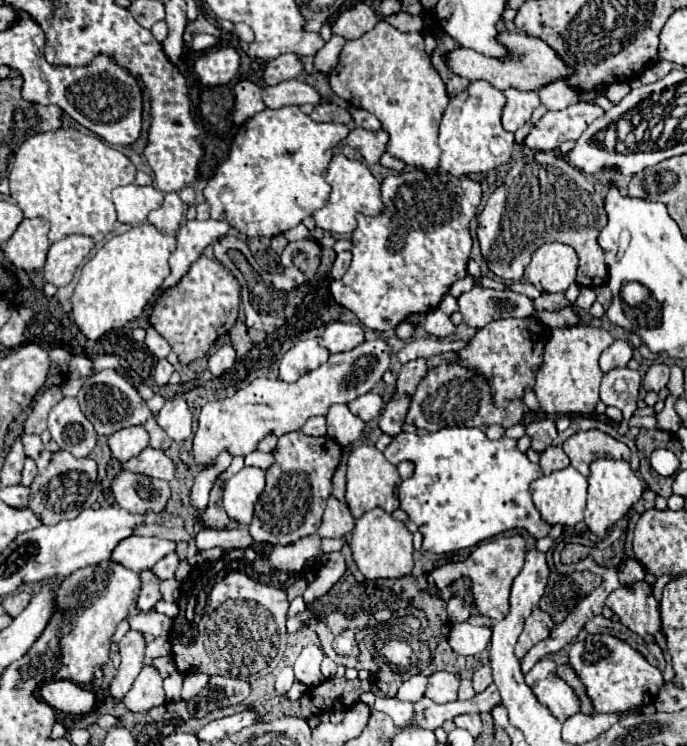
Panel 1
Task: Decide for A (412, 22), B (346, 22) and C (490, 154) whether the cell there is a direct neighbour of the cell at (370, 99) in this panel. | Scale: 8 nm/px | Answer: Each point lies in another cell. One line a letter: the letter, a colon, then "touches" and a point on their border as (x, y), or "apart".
A: touches (401, 30)
B: touches (366, 33)
C: touches (438, 134)

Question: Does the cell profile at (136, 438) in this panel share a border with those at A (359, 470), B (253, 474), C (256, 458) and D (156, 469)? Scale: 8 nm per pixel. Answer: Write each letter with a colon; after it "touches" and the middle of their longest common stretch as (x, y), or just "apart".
A: apart
B: apart
C: apart
D: touches (136, 455)

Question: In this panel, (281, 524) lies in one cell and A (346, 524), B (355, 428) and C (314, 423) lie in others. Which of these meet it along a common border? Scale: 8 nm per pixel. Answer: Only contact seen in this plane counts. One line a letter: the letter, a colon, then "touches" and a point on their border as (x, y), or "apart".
A: touches (322, 513)
B: touches (334, 440)
C: touches (311, 434)

